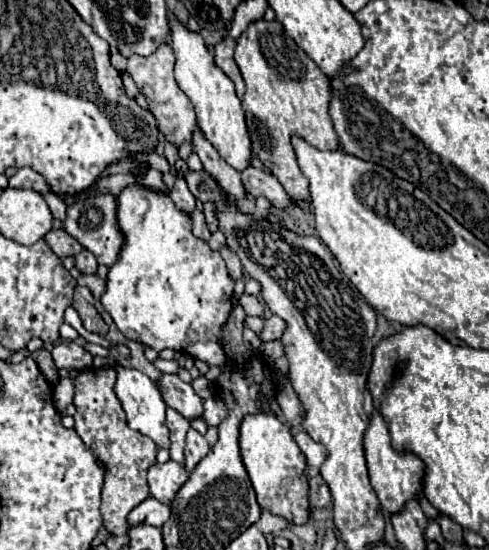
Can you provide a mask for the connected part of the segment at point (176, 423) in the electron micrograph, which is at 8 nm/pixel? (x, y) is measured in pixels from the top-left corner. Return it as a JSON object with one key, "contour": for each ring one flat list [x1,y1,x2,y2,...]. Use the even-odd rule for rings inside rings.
{"contour":[[167,407,167,427,171,431,171,439,173,439,173,447,171,447,171,459,177,461,179,465,185,465,185,457,183,457,183,443,185,443,185,433,189,429,189,421,179,415,175,409]]}

